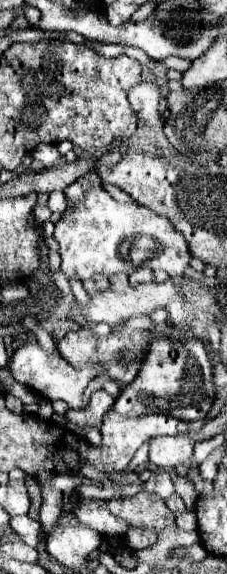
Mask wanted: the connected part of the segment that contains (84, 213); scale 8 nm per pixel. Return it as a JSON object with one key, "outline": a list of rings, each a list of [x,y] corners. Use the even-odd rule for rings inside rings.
{"outline":[[[90,187],[82,201],[62,215],[56,223],[54,237],[60,243],[62,273],[74,279],[90,279],[94,273],[106,277],[114,273],[132,273],[136,267],[162,269],[170,277],[182,275],[188,267],[190,253],[184,237],[166,217],[158,217],[136,203],[120,203],[102,187]],[[144,237],[144,239],[142,239]]]}

